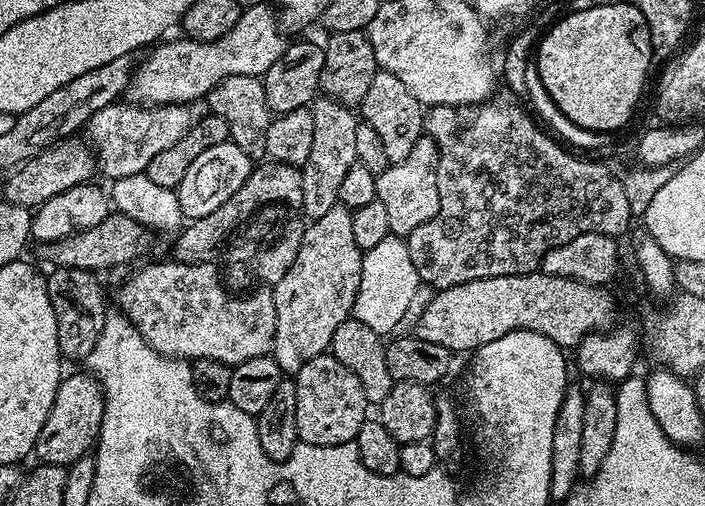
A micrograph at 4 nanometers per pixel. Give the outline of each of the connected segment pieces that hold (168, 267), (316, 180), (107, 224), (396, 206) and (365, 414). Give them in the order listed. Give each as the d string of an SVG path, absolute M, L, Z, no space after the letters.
M173 260L156 262L140 269L122 286L118 294L121 313L146 338L152 348L164 356L194 361L220 361L228 367L269 355L273 348L277 315L269 287L253 289L247 298L234 298L224 292L218 278L221 273L215 263L178 263Z
M317 98L312 101L312 117L314 118L314 143L310 146L310 158L302 166L302 202L300 208L308 215L309 221L322 218L338 203L338 190L345 181L350 166L356 163L354 154L354 130L358 116L347 104L336 100Z
M110 212L107 218L90 230L41 245L38 251L53 267L103 272L106 268L126 264L142 255L150 246L150 236L151 231L136 219L124 213Z
M425 134L418 142L414 142L414 150L402 162L389 164L382 174L376 177L376 199L386 206L386 214L390 217L390 233L393 236L407 238L411 232L418 230L422 222L430 222L440 209L438 194L438 162L440 151L436 141Z
M330 354L310 358L294 374L298 394L298 434L305 444L334 446L353 443L364 421L369 419L370 405L362 394L362 382Z

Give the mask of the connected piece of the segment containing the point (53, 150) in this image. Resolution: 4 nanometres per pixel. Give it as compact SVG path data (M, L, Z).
M80 138L57 140L51 148L42 150L42 154L20 165L7 180L3 181L3 199L23 208L35 210L50 198L54 198L54 194L62 194L62 190L70 190L70 186L89 183L95 177L92 175L97 175L98 165L91 147L81 140Z

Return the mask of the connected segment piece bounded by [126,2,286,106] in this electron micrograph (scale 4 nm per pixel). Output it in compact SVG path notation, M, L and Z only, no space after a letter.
M257 2L254 6L244 8L238 22L234 22L234 30L222 34L222 38L214 42L179 38L180 40L165 39L157 43L147 53L149 56L137 63L126 91L127 99L131 103L145 106L191 105L192 100L203 101L208 92L214 90L218 82L222 82L222 78L238 74L263 77L264 72L270 70L270 66L278 62L278 58L282 58L286 47L285 33L281 29L277 13L269 8L264 2Z

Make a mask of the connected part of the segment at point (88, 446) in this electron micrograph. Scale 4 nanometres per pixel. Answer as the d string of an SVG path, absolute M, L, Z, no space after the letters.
M81 370L73 376L65 375L54 394L54 406L46 414L42 434L38 434L35 459L40 464L73 464L78 458L89 455L100 439L102 414L104 413L104 389L100 381L87 371Z

